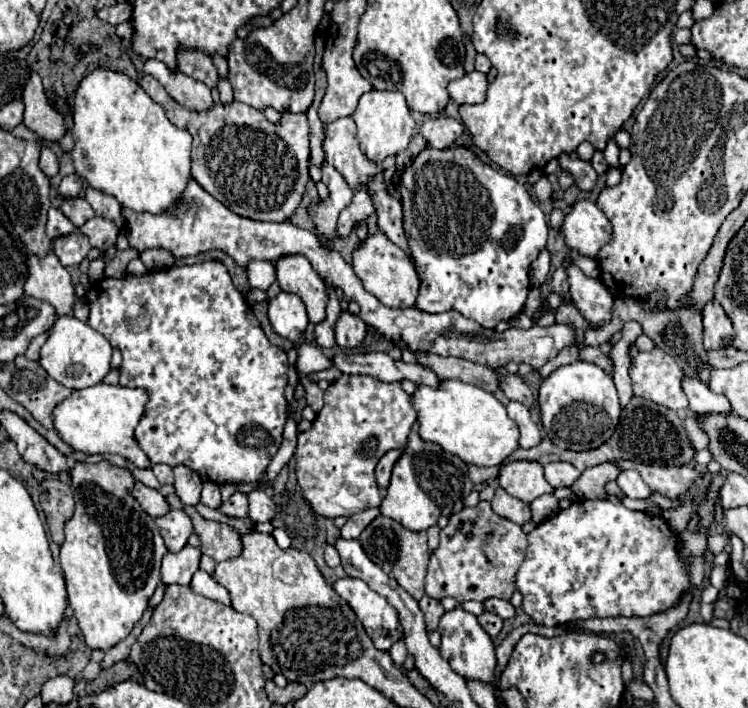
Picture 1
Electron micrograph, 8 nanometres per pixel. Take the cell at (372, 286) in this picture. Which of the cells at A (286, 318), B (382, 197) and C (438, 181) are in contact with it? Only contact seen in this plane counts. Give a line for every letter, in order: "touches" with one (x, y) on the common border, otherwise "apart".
A: apart
B: touches (393, 242)
C: touches (419, 282)

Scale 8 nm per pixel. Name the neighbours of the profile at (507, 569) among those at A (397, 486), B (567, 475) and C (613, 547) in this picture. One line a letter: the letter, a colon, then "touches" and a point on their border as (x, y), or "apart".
A: touches (456, 512)
B: apart
C: touches (522, 562)

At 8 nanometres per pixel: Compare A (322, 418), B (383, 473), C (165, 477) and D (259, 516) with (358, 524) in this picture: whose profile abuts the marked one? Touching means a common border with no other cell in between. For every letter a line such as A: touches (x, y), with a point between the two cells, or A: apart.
A: touches (362, 510)
B: apart
C: apart
D: apart

